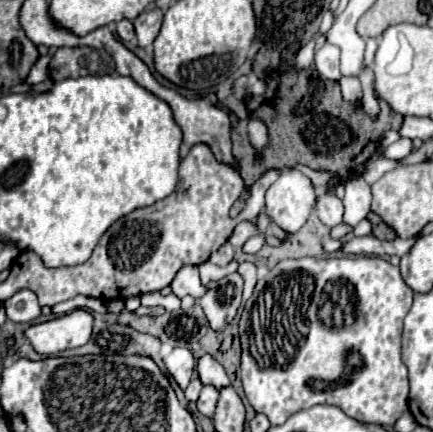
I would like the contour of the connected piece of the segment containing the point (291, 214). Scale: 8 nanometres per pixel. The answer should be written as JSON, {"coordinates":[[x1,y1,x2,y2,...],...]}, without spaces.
{"coordinates":[[286,169,266,193,266,213,288,233,296,233,316,209,318,191,298,169]]}

